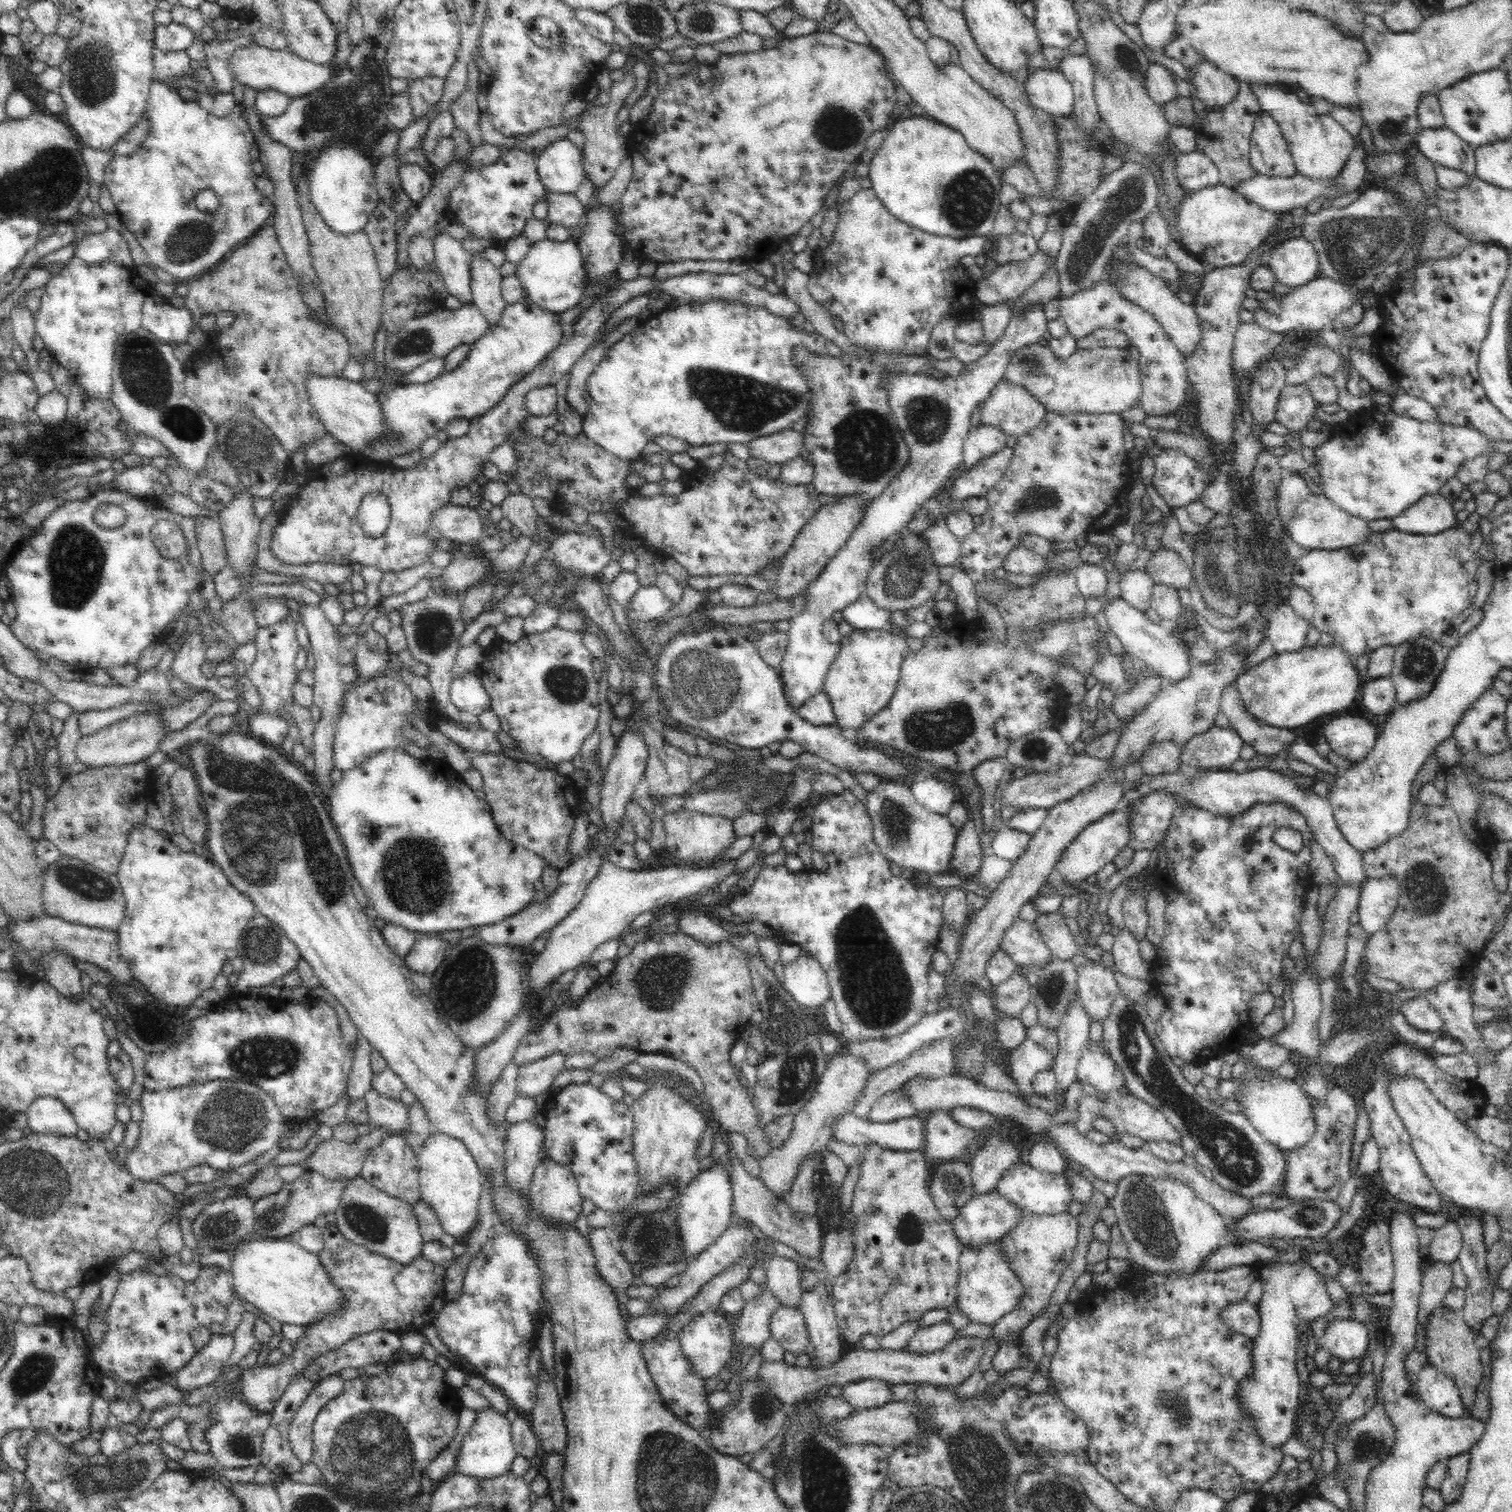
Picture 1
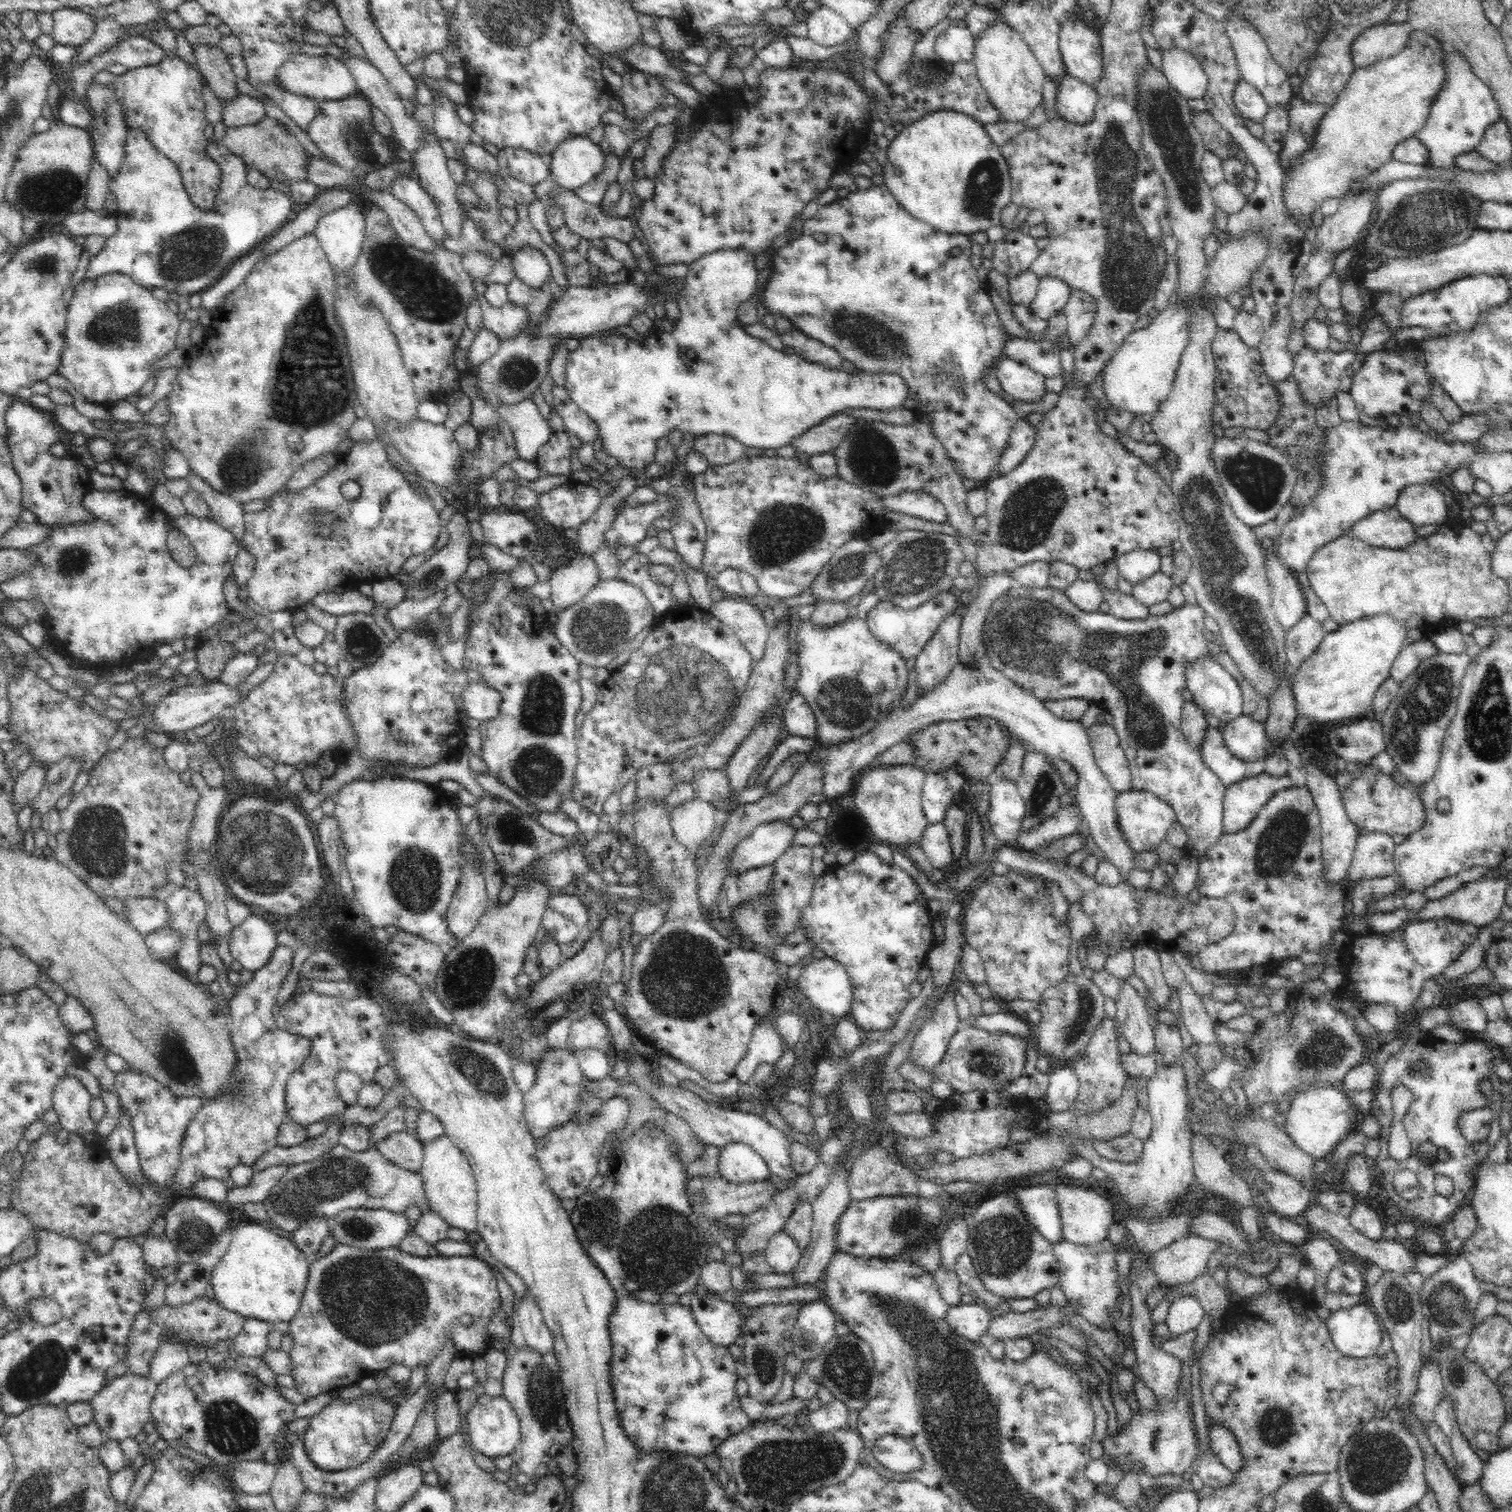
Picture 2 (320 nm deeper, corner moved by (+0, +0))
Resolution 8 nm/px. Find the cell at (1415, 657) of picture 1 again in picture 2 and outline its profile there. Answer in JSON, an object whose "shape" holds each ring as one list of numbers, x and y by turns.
{"shape":[[1467,650,1461,653,1438,653,1435,657,1424,659,1419,668,1400,683,1399,693,1392,699,1388,708,1383,712,1381,724,1383,725,1383,739,1385,750,1392,762,1395,763,1396,771,1404,774,1407,779,1406,786,1420,788,1427,783,1436,772,1445,734,1448,732,1457,711,1457,698,1460,690,1460,682,1470,662,1473,653]]}

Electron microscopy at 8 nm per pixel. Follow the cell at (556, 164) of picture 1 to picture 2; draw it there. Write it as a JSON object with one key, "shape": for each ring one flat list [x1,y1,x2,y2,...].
{"shape":[[587,133,562,141,550,156,551,177,564,189,576,190,604,168,604,152]]}

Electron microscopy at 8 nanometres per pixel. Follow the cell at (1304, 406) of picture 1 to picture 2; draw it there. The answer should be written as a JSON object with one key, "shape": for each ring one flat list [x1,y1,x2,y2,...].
{"shape":[[1306,345,1295,356,1292,377,1297,380,1305,401,1315,407,1330,400,1330,396,1338,391,1338,378,1358,357,1354,347,1334,353]]}

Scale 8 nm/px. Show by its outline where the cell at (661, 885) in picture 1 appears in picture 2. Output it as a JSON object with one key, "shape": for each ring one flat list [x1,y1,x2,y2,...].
{"shape":[[774,820,757,826,753,832,731,852,729,874,734,870,744,872,748,868,772,865,793,845,796,828,788,820]]}

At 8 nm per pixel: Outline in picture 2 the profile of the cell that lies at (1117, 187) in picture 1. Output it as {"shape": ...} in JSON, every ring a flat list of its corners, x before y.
{"shape":[[1071,288,1070,298,1062,312,1066,314,1066,335,1071,346,1082,344,1095,319,1096,299,1084,291]]}

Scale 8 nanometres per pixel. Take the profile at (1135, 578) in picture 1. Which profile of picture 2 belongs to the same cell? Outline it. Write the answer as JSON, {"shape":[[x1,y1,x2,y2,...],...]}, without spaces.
{"shape":[[1135,548,1114,559,1120,577,1134,585,1152,577,1152,574,1160,570,1160,558,1162,558,1162,555,1158,553,1157,549]]}

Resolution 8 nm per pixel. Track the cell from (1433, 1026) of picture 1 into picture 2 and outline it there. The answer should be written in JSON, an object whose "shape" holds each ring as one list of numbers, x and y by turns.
{"shape":[[1460,1000,1450,1007,1451,1021,1449,1024,1460,1031,1484,1032,1490,1018,1482,1009,1479,1000]]}

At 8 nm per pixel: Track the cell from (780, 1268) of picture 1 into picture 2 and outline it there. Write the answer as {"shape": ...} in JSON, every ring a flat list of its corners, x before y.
{"shape":[[783,1230,776,1232,763,1251,768,1264,778,1274,788,1274,798,1264,803,1252,798,1243]]}

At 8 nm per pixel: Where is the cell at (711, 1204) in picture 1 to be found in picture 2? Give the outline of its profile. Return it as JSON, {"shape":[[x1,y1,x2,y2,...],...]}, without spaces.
{"shape":[[733,1142,720,1149,719,1174,736,1184,772,1178,767,1162,743,1142]]}

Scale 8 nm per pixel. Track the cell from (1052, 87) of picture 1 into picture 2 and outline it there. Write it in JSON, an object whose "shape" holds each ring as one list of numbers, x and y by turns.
{"shape":[[1066,75,1058,87,1054,112,1077,125,1093,121,1098,108,1098,93,1092,86]]}

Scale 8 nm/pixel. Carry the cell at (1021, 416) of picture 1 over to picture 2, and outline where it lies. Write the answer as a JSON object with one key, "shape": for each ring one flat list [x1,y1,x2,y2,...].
{"shape":[[1009,354,1000,358,994,374,1002,385,1003,392,1022,402,1036,402,1046,394,1044,376,1014,360]]}

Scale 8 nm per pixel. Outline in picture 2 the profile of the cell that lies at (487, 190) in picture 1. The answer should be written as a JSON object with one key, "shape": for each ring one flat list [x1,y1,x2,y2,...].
{"shape":[[503,148,510,174,518,180,535,185,551,177,550,165,543,157,523,148]]}

